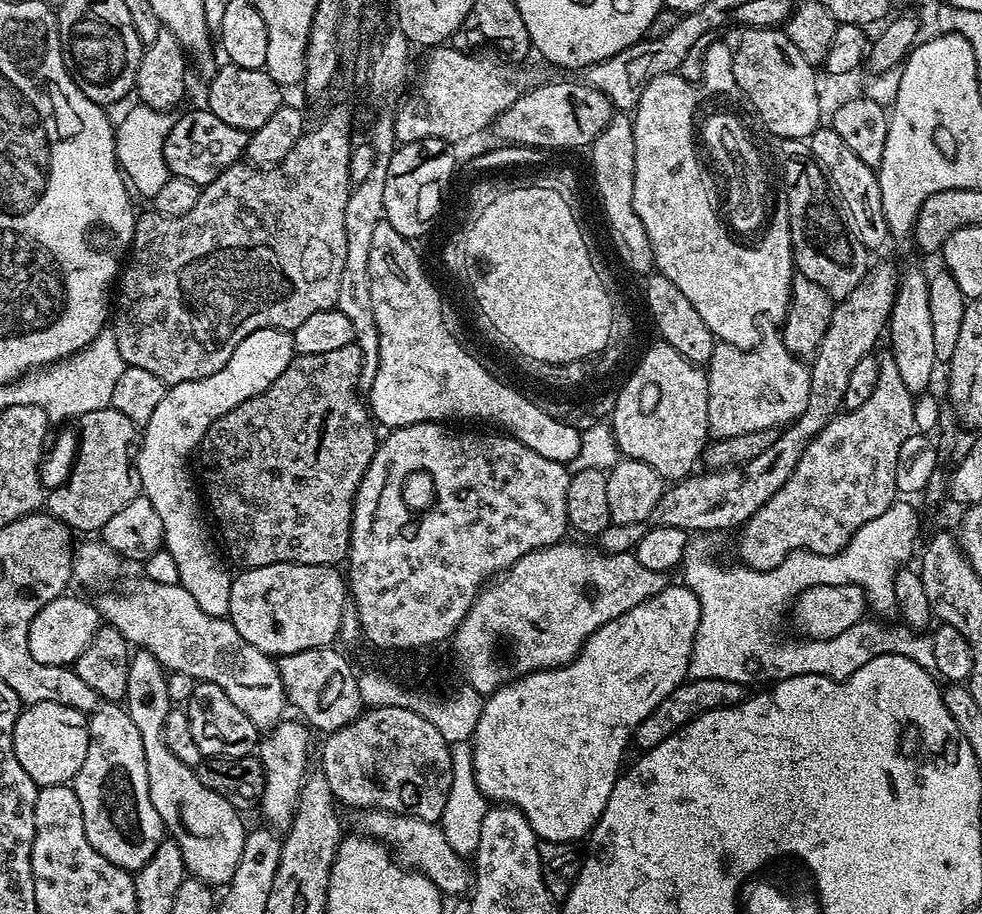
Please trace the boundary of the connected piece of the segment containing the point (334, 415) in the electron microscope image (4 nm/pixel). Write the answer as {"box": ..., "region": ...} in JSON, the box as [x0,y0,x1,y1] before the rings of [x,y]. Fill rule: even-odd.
{"box":[200,343,378,569],"region":[[[356,343],[327,354],[293,355],[290,366],[262,394],[222,414],[200,439],[202,492],[211,519],[220,527],[223,551],[233,565],[240,564],[241,569],[271,564],[340,566],[347,561],[352,505],[378,443],[374,421],[358,395],[361,366],[362,350]]]}

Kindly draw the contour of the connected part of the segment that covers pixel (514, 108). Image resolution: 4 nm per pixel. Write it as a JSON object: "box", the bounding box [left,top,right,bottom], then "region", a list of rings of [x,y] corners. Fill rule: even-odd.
{"box":[494,80,614,150],"region":[[[560,80],[557,84],[540,84],[537,88],[529,87],[494,121],[497,141],[505,145],[524,145],[530,148],[549,150],[548,148],[584,148],[587,149],[596,140],[601,130],[614,114],[610,101],[597,88],[589,84],[572,80]]]}

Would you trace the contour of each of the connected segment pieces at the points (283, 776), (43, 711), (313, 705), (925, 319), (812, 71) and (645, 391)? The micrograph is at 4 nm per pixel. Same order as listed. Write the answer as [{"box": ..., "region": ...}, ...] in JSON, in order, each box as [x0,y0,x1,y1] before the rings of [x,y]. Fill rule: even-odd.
[{"box":[258,719,312,830],"region":[[[281,719],[280,723],[265,735],[268,737],[265,740],[263,737],[258,744],[258,755],[264,767],[264,793],[258,808],[259,811],[264,811],[265,818],[269,820],[265,821],[276,830],[287,830],[291,827],[304,778],[310,771],[308,747],[312,740],[308,737],[309,725],[299,719],[288,719]]]},{"box":[14,702,89,788],"region":[[[58,702],[29,704],[21,711],[14,726],[14,754],[22,762],[22,770],[40,788],[55,784],[71,785],[86,762],[89,717]]]},{"box":[278,646,362,734],"region":[[[329,646],[327,648],[315,648],[314,650],[298,650],[298,654],[286,654],[279,657],[278,660],[287,703],[291,707],[293,704],[301,712],[299,715],[315,731],[317,728],[320,734],[338,731],[342,726],[349,724],[355,716],[360,715],[362,711],[360,695],[358,694],[358,682],[356,681],[357,669],[352,669],[351,662],[342,653],[335,652],[334,649],[335,647]]]},{"box":[886,268,938,394],"region":[[[908,268],[899,273],[900,285],[894,298],[892,313],[886,325],[886,340],[892,343],[890,354],[906,390],[913,394],[923,393],[932,384],[938,361],[934,354],[934,329],[930,322],[930,298],[928,297],[928,276],[916,268]]]},{"box":[732,27,822,141],"region":[[[779,27],[744,28],[741,33],[740,41],[735,41],[732,49],[734,58],[732,73],[738,86],[744,91],[744,97],[752,105],[757,117],[762,121],[763,127],[773,137],[776,135],[781,136],[784,140],[807,141],[822,124],[820,92],[816,89],[817,69],[810,62],[806,62],[806,58],[802,58],[802,54],[798,54],[798,46],[794,46],[794,42],[790,42],[790,38]]]},{"box":[610,344,710,481],"region":[[[660,344],[650,346],[644,364],[638,365],[636,376],[623,388],[620,395],[620,408],[610,419],[612,436],[621,457],[646,462],[665,481],[683,480],[685,476],[693,475],[695,464],[701,461],[704,448],[710,442],[708,430],[708,377],[703,367],[691,364],[674,346]]]}]

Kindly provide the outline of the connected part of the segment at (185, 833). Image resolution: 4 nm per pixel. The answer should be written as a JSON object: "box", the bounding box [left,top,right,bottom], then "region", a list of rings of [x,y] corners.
{"box":[126,650,246,886],"region":[[[143,650],[131,653],[130,674],[126,686],[126,707],[138,734],[142,734],[142,750],[146,754],[146,778],[150,782],[150,802],[162,818],[167,835],[182,850],[185,869],[195,879],[213,886],[226,886],[238,870],[238,858],[242,858],[242,846],[246,835],[241,813],[222,794],[214,794],[210,786],[202,786],[196,777],[196,769],[186,762],[178,762],[164,744],[162,726],[166,726],[166,714],[170,714],[173,702],[170,690],[166,690],[166,670]]]}

